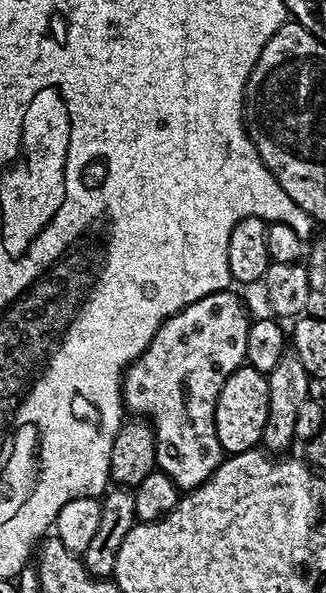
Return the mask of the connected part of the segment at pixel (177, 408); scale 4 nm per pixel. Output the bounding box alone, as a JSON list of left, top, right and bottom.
[123,289,252,491]

